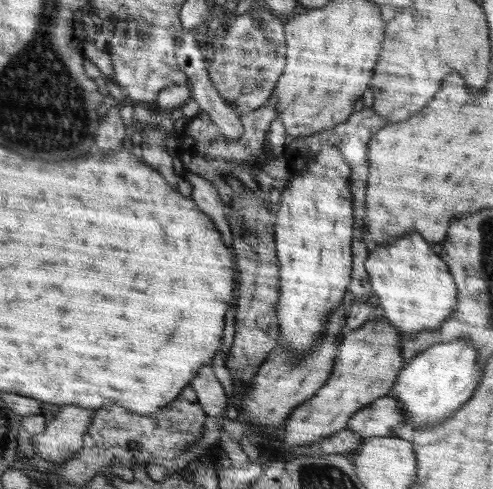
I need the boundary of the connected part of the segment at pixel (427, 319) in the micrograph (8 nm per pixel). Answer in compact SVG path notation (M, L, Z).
M412 232L408 236L396 238L396 242L392 240L382 246L377 244L376 248L369 252L365 263L365 270L368 272L373 294L377 296L379 309L398 332L413 336L420 331L438 330L444 321L451 318L457 303L458 289L448 266L432 251L420 234Z

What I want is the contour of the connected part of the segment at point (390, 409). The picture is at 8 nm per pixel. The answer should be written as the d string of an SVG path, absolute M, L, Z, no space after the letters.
M388 394L352 415L347 429L365 440L372 437L398 436L404 424L404 407L399 400Z

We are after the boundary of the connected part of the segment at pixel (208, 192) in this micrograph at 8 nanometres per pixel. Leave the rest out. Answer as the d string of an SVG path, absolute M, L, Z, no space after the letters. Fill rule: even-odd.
M184 173L182 177L192 185L191 199L194 204L210 217L218 232L221 232L222 240L233 253L231 248L233 236L226 215L226 206L221 200L217 188L204 177L196 174Z

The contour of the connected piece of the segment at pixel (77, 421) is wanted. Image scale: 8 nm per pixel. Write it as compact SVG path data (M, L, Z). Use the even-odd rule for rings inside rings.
M64 406L56 413L52 423L47 423L44 432L31 436L34 454L41 456L44 460L56 463L66 463L73 459L83 449L82 436L87 432L94 414L96 411L84 410L78 406Z

